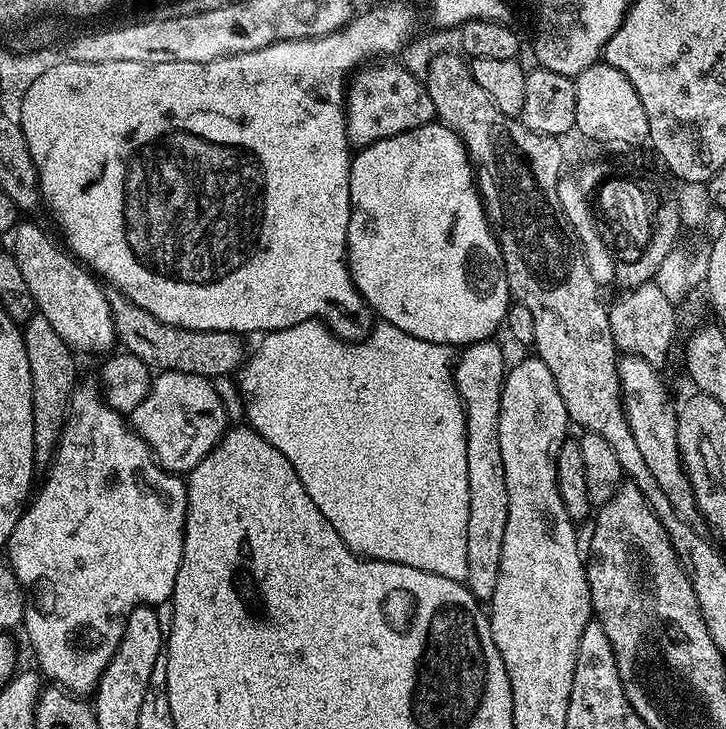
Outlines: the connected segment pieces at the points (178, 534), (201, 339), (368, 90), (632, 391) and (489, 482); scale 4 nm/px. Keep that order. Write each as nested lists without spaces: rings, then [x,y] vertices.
[[[77,383],[72,390],[72,401],[68,403],[68,421],[56,444],[56,452],[52,455],[52,463],[47,465],[48,477],[44,485],[31,497],[30,503],[25,507],[23,514],[18,518],[18,526],[14,526],[14,534],[10,534],[6,545],[6,559],[18,578],[20,587],[26,593],[24,601],[24,623],[22,632],[28,635],[32,643],[32,652],[36,655],[35,667],[45,677],[49,676],[53,685],[65,688],[73,694],[95,693],[96,683],[102,678],[110,658],[118,650],[122,642],[122,634],[126,630],[126,622],[132,611],[141,606],[155,606],[171,601],[174,582],[178,578],[178,566],[182,562],[182,546],[184,545],[184,523],[188,509],[188,486],[177,473],[168,472],[152,455],[148,443],[131,428],[125,417],[115,412],[100,394],[95,383]]]
[[[117,288],[107,289],[108,305],[114,318],[114,328],[119,347],[125,352],[134,354],[134,358],[142,358],[149,370],[162,372],[181,372],[195,376],[232,376],[246,359],[244,344],[235,332],[219,332],[218,330],[190,330],[175,328],[134,306],[130,298],[126,298]]]
[[[372,62],[349,79],[344,117],[348,123],[348,142],[353,149],[369,148],[382,138],[414,130],[437,119],[436,107],[425,83],[408,72],[403,63]]]
[[[627,354],[619,357],[616,369],[620,375],[620,396],[624,400],[624,413],[626,422],[630,422],[630,431],[634,434],[634,439],[638,441],[638,447],[643,455],[646,466],[650,469],[650,474],[654,474],[654,482],[658,482],[658,487],[662,489],[662,494],[670,498],[675,519],[681,520],[684,524],[693,526],[701,523],[700,511],[696,509],[694,490],[687,474],[684,473],[684,463],[678,450],[678,430],[676,429],[676,408],[668,401],[668,390],[664,386],[664,380],[659,376],[657,365],[646,362],[637,356]]]
[[[495,339],[480,340],[469,344],[464,352],[455,357],[454,379],[464,407],[466,426],[466,478],[470,482],[470,522],[466,522],[466,586],[481,602],[491,601],[498,586],[498,570],[502,562],[502,538],[506,538],[506,518],[508,517],[508,495],[506,494],[506,470],[502,466],[502,442],[498,442],[498,418],[500,417],[500,395],[504,389],[506,363],[504,352],[496,345]]]

